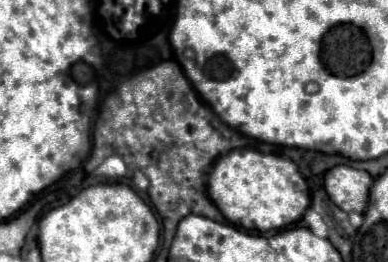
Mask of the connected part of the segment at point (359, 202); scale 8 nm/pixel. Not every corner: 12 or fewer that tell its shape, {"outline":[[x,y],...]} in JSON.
{"outline":[[334,166],[324,176],[330,200],[344,212],[364,212],[372,176]]}

